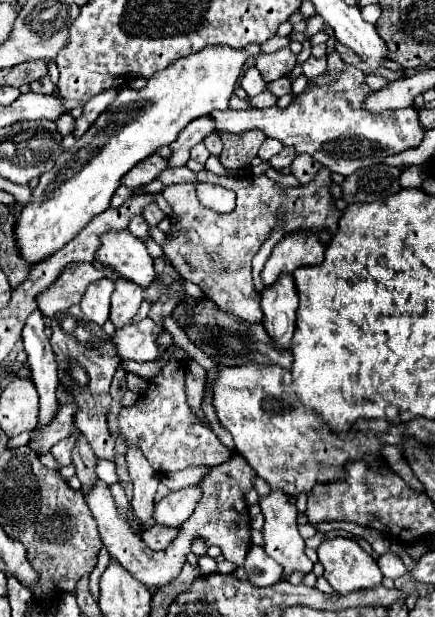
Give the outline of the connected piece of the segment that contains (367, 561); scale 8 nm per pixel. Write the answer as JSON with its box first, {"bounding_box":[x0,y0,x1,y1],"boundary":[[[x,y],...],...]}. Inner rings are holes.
{"bounding_box":[318,537,382,595],"boundary":[[[346,537],[324,541],[318,547],[318,561],[324,565],[326,581],[338,595],[350,595],[382,581],[378,563],[356,541]]]}

